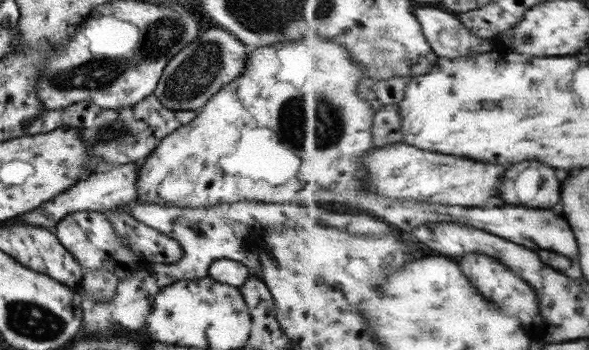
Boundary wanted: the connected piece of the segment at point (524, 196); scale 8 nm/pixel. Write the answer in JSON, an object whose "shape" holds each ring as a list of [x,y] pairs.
{"shape":[[[522,162],[506,174],[508,178],[502,182],[502,198],[506,204],[549,209],[561,200],[562,182],[556,178],[556,170],[542,162]]]}

